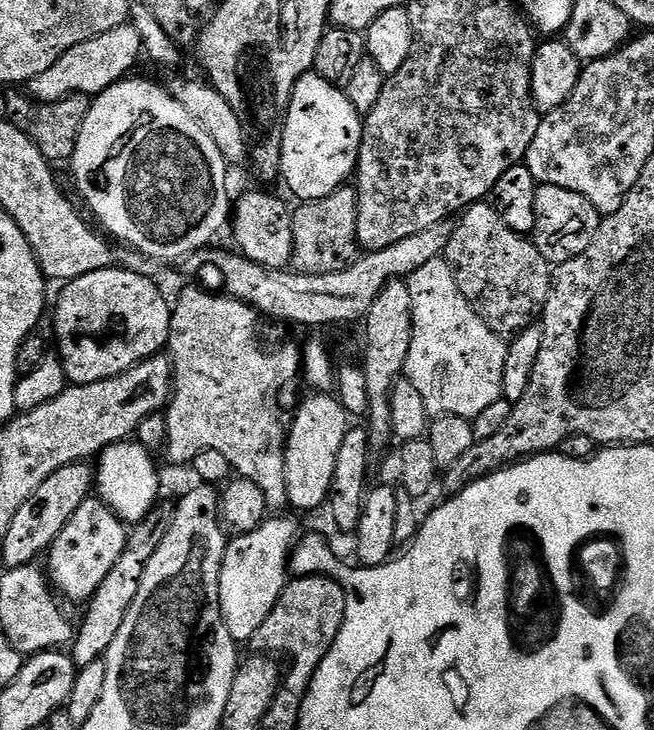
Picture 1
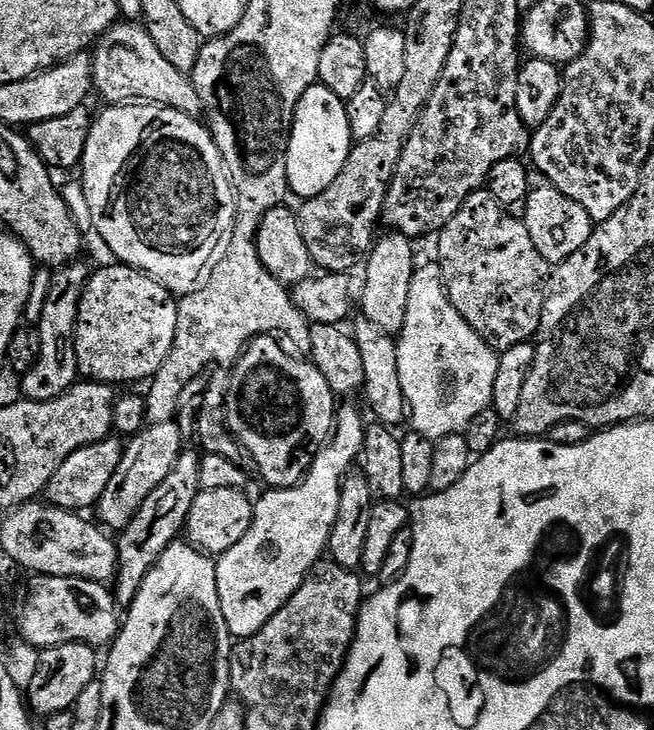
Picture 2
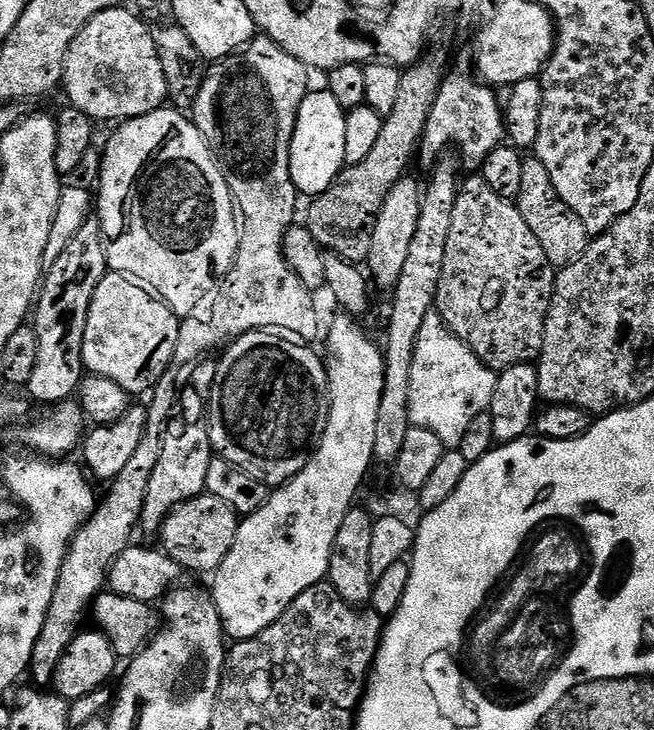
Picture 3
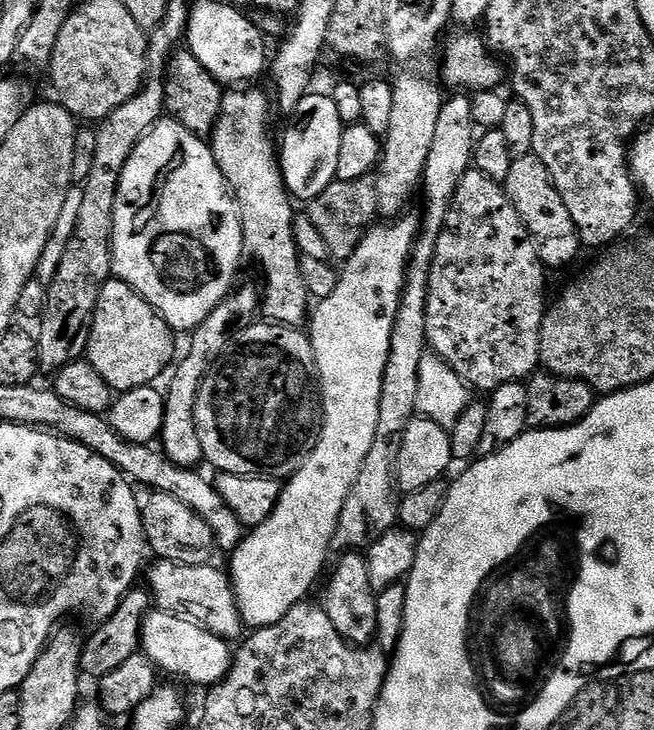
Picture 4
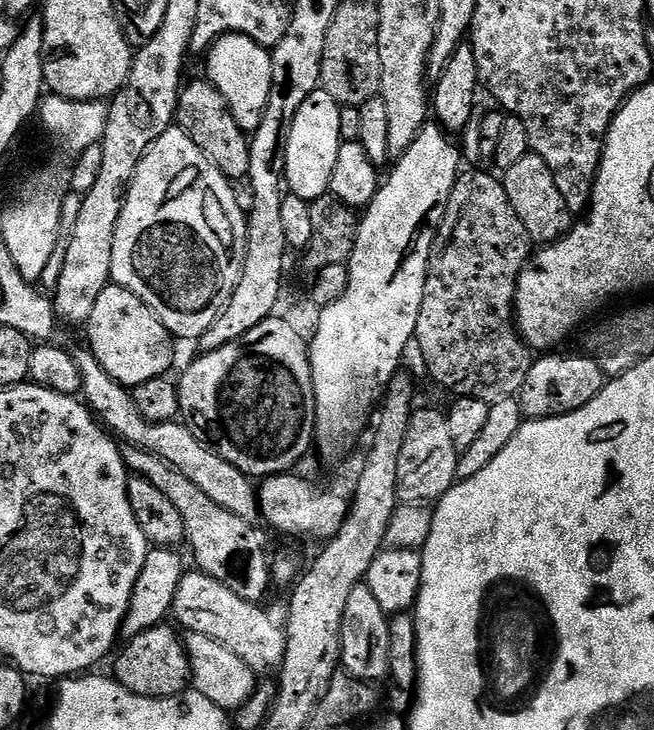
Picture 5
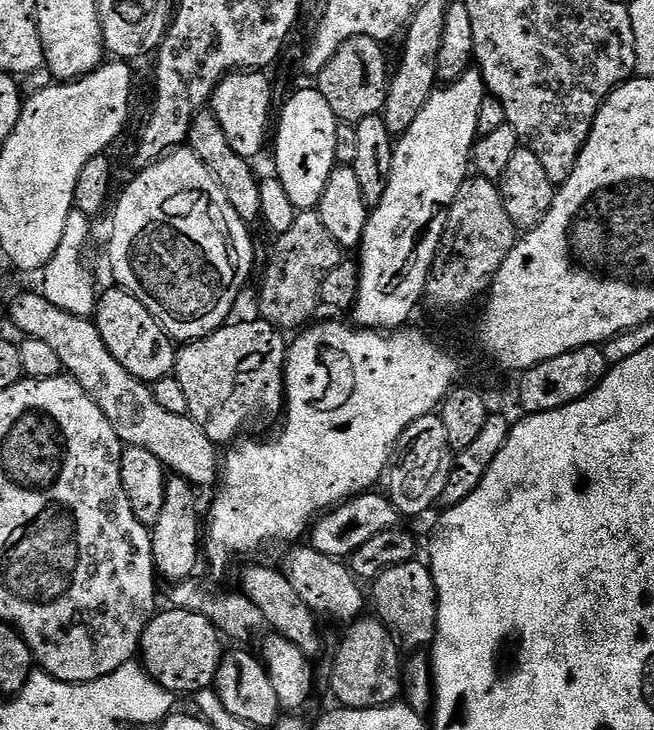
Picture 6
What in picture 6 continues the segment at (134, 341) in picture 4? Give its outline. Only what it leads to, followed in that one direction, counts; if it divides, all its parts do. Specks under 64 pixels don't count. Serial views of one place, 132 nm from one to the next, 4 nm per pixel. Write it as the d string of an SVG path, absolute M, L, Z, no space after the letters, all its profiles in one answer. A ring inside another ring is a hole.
M119 286L111 287L99 293L94 313L94 323L98 334L102 334L102 342L106 342L106 350L139 380L155 382L173 375L178 348L168 331L134 294Z

